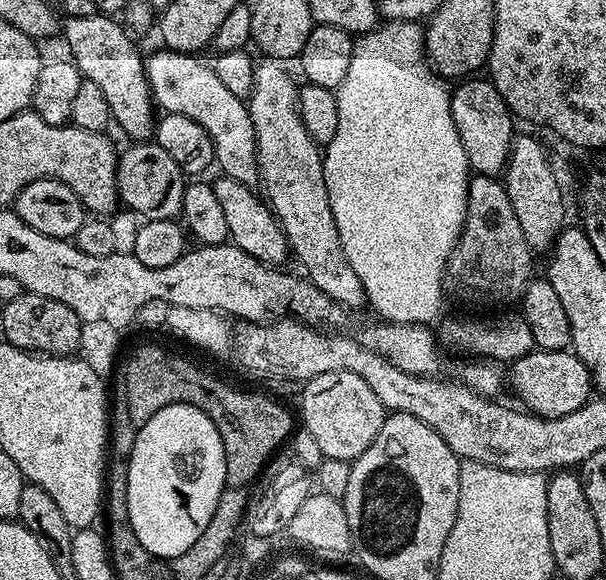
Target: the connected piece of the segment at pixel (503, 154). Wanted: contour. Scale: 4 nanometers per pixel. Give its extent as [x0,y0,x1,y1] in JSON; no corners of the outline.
[451,78,515,177]

